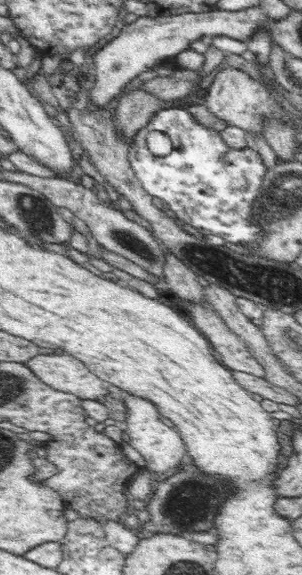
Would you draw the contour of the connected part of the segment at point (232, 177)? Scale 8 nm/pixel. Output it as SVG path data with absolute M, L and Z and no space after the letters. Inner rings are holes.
M166 108L166 110L156 112L154 118L148 122L148 126L138 130L130 143L128 160L136 178L146 193L168 204L168 208L176 214L176 219L186 228L194 228L201 236L213 234L221 236L225 242L236 245L262 242L264 229L254 219L254 204L261 196L264 176L269 167L262 161L258 152L249 146L243 149L228 147L220 136L220 132L200 125L184 108ZM152 131L160 131L170 136L173 149L168 156L156 156L150 152L146 136Z

